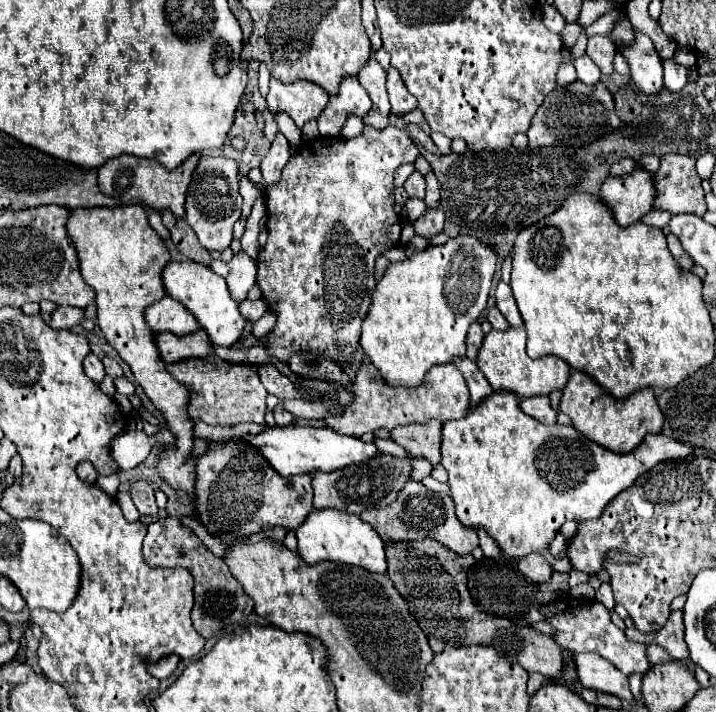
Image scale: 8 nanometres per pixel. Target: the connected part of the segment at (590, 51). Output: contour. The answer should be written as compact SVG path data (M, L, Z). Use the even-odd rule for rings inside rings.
M593 36L587 42L587 56L601 68L605 76L613 74L613 58L615 46L611 46L611 38L607 36Z

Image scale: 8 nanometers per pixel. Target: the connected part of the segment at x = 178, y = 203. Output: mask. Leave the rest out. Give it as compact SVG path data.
M123 154L119 158L111 158L97 170L99 190L105 196L111 196L121 204L131 204L135 200L141 200L143 206L147 206L147 208L153 208L157 212L171 210L177 218L183 218L185 216L185 194L187 194L187 186L191 182L191 174L197 166L197 160L199 158L193 154L193 158L187 158L179 168L169 172L155 160L149 160L149 158L145 160L145 158Z

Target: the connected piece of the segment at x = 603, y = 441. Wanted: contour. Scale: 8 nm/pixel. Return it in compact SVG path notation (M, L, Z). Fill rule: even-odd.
M577 370L571 372L563 388L559 410L571 418L573 428L585 438L619 454L635 450L647 434L657 434L663 426L663 414L655 402L653 390L639 390L631 394L627 402L615 402L615 398L603 394L603 390L599 390L587 374L579 374Z

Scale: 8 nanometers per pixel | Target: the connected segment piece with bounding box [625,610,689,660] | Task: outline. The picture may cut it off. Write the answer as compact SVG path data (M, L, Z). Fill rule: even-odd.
M677 610L677 612L671 612L669 620L665 622L665 626L661 628L661 632L653 632L653 634L645 634L637 628L627 628L625 630L627 638L631 638L633 642L643 642L643 644L659 644L663 646L673 658L677 660L683 660L683 658L689 658L687 654L687 644L685 644L685 638L683 638L683 614Z

